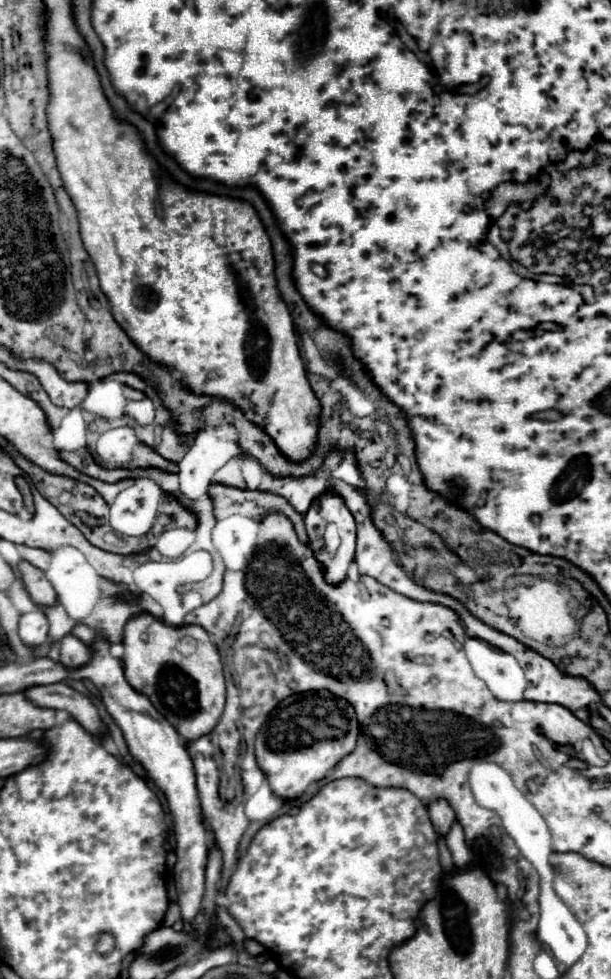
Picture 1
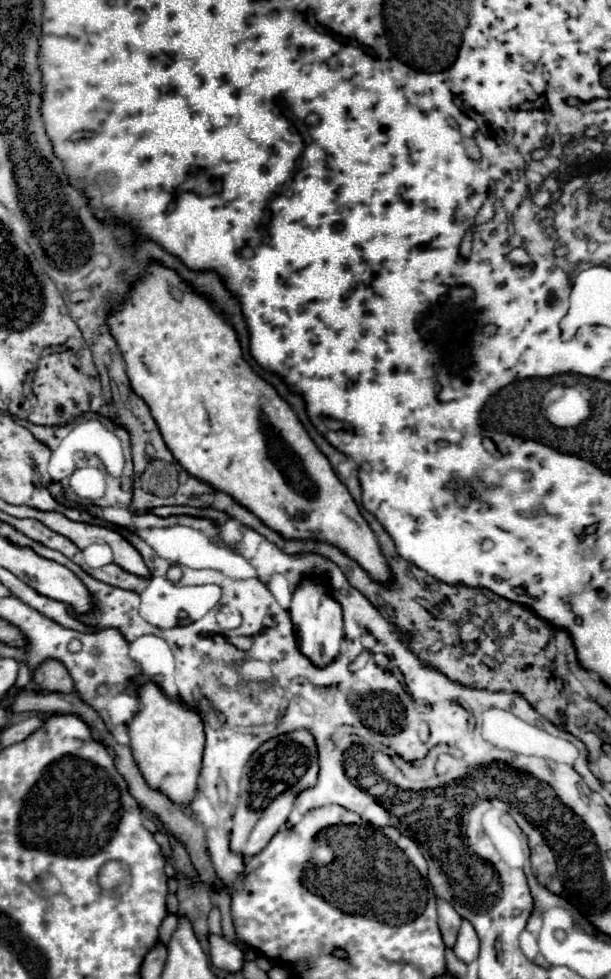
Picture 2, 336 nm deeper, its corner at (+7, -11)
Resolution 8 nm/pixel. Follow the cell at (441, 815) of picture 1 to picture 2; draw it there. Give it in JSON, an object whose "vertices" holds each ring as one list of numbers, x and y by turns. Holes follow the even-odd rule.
{"vertices":[[444,900,438,902,438,926,440,926,442,940,448,948,454,948,454,944,456,944,460,922,462,922,462,918,456,914,456,910,448,902,444,902]]}

